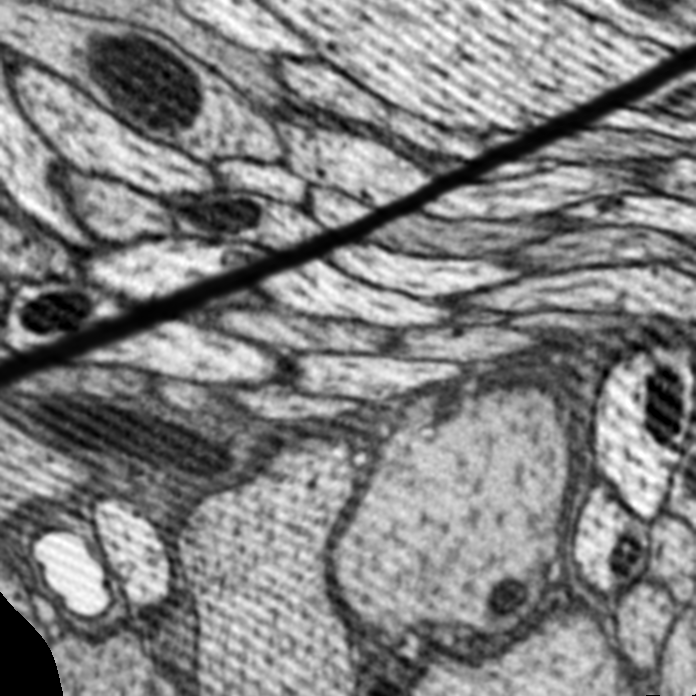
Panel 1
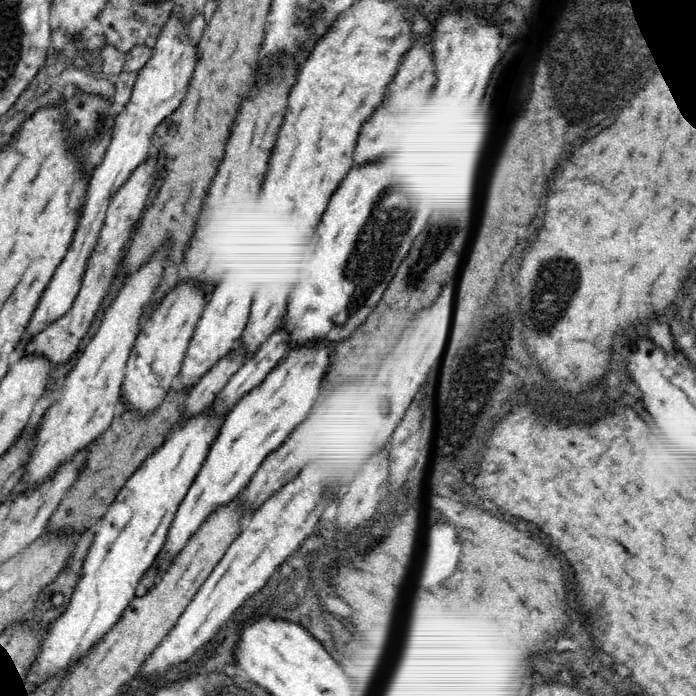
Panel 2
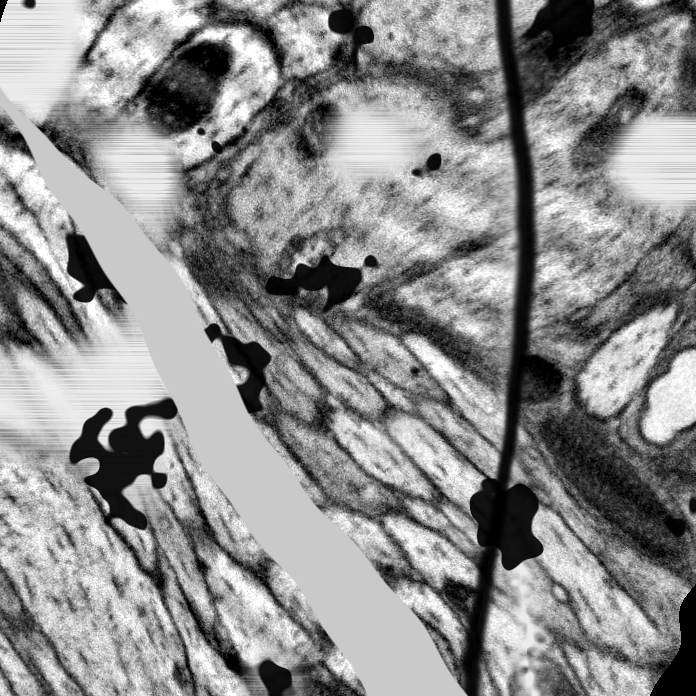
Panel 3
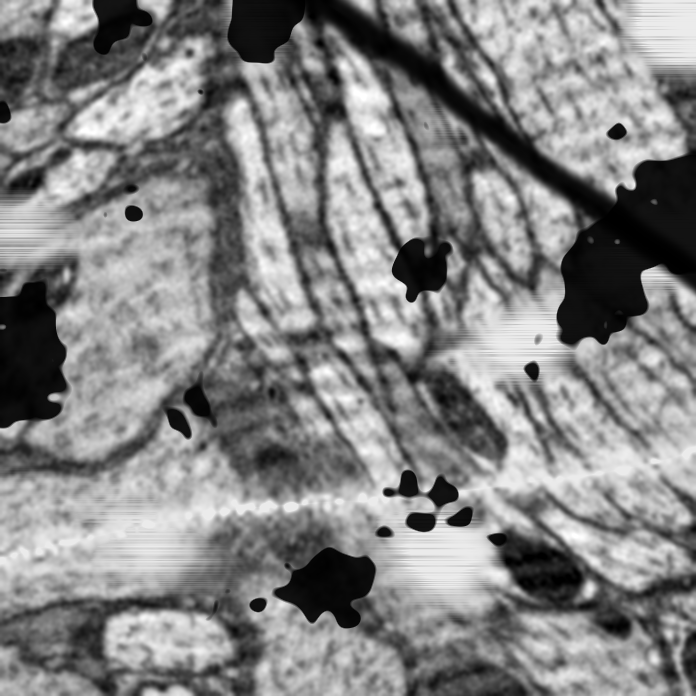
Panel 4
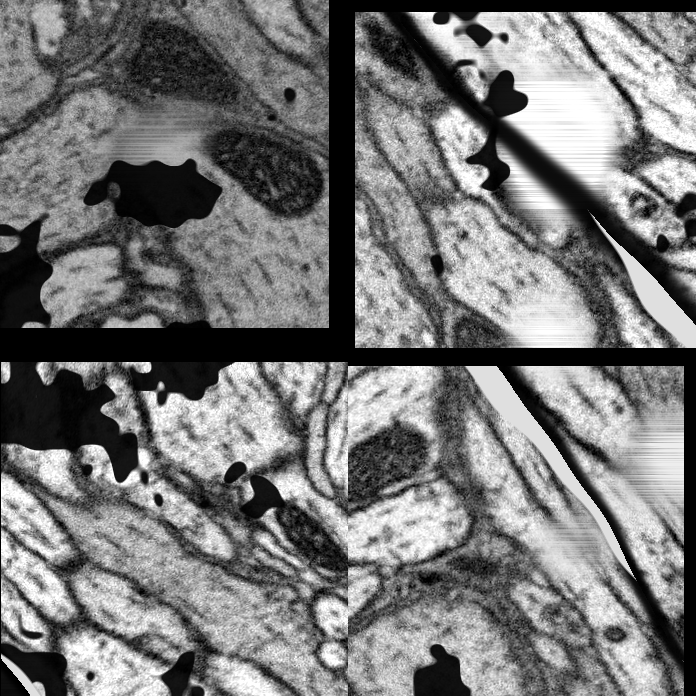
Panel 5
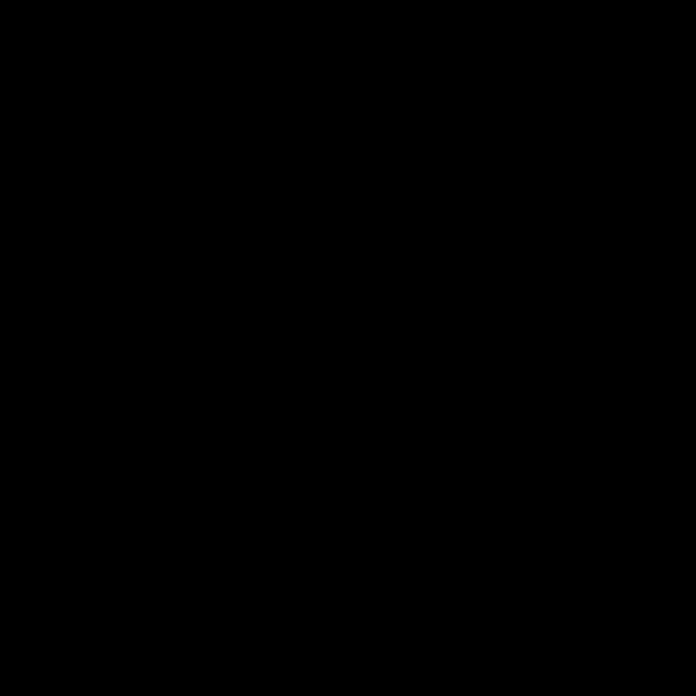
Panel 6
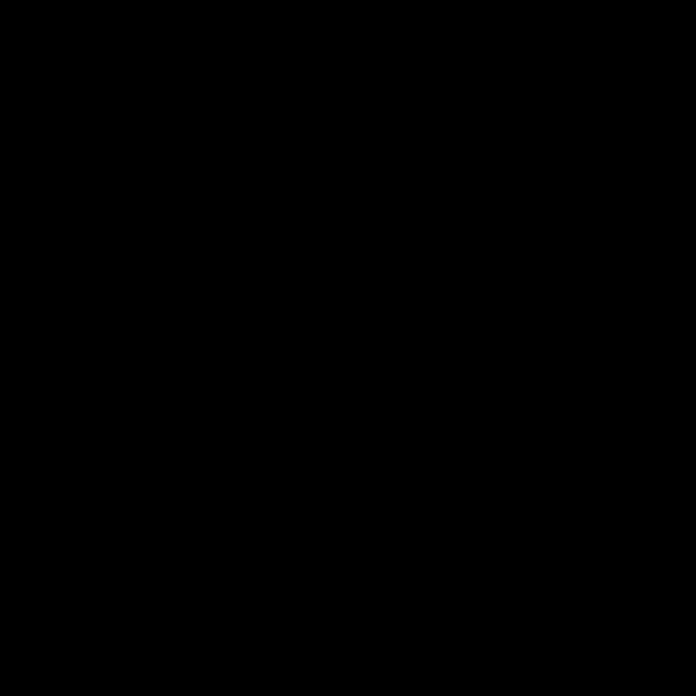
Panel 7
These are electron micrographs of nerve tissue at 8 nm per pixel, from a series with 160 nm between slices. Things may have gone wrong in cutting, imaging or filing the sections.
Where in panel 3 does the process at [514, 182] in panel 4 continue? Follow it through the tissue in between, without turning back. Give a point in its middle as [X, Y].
[264, 637]

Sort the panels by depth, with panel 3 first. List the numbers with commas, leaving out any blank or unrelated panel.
3, 1, 4, 2, 5

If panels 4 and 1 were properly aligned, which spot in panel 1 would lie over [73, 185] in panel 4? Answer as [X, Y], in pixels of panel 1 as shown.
[592, 563]

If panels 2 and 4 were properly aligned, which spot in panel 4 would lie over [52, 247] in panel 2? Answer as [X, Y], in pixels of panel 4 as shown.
[556, 153]

